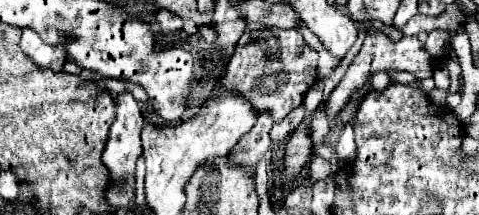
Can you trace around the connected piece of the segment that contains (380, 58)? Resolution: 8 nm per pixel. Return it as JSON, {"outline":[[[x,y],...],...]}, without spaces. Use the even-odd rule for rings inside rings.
{"outline":[[[368,27],[368,33],[366,33],[366,39],[364,39],[364,45],[362,45],[360,53],[354,57],[354,61],[348,67],[344,79],[338,83],[338,87],[330,95],[330,101],[326,103],[328,119],[332,119],[348,103],[348,97],[354,91],[358,91],[358,89],[364,87],[368,73],[372,73],[372,71],[386,71],[390,67],[394,67],[398,71],[408,71],[416,79],[424,79],[424,77],[432,77],[434,75],[434,69],[438,67],[438,61],[426,51],[426,47],[418,41],[418,37],[402,37],[400,41],[392,41],[382,31],[378,31],[374,27]]]}

